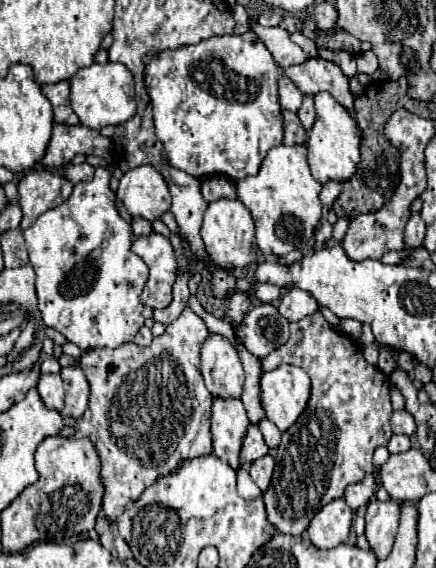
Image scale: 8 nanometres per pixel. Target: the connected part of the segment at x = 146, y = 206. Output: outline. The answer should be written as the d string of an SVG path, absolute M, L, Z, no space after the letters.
M141 165L127 171L119 181L117 197L133 217L143 217L147 221L161 219L171 207L167 183L153 165Z

